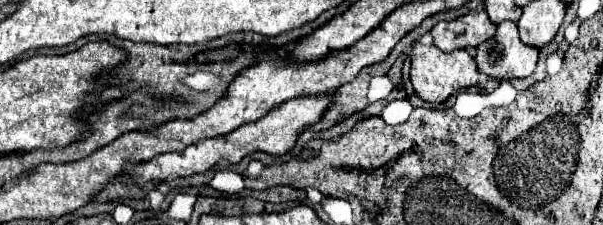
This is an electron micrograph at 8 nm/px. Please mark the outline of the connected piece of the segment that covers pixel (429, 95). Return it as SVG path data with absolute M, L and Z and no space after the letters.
M416 43L410 79L412 79L412 85L414 85L416 95L420 99L424 99L428 103L444 103L450 95L458 93L460 89L468 89L468 87L478 85L478 67L476 67L476 61L464 49L444 53L436 45Z

